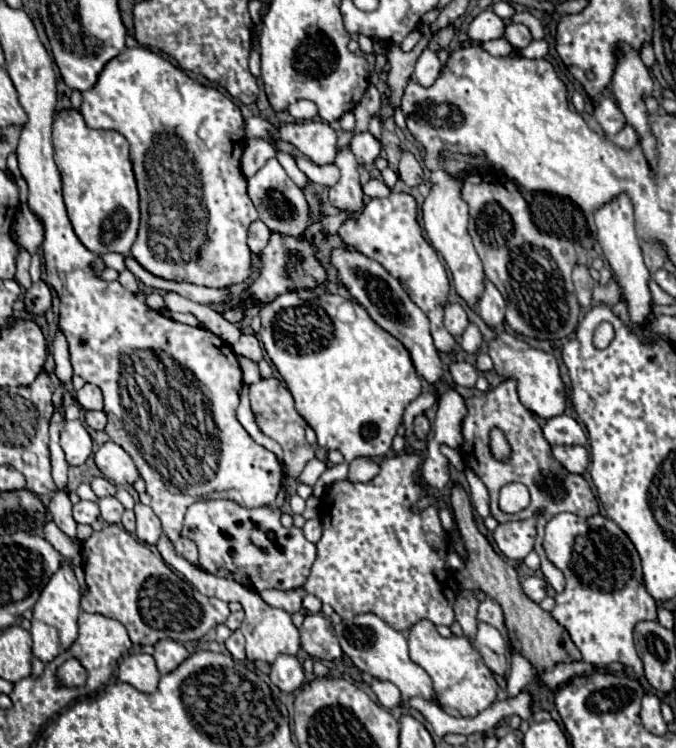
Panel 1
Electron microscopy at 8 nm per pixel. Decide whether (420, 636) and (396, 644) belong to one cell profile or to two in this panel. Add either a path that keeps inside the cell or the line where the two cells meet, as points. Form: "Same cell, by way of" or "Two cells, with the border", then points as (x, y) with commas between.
Two cells, with the border (406, 634), (410, 657), (413, 659), (413, 662), (419, 664), (431, 677), (433, 686), (439, 695), (440, 705)

